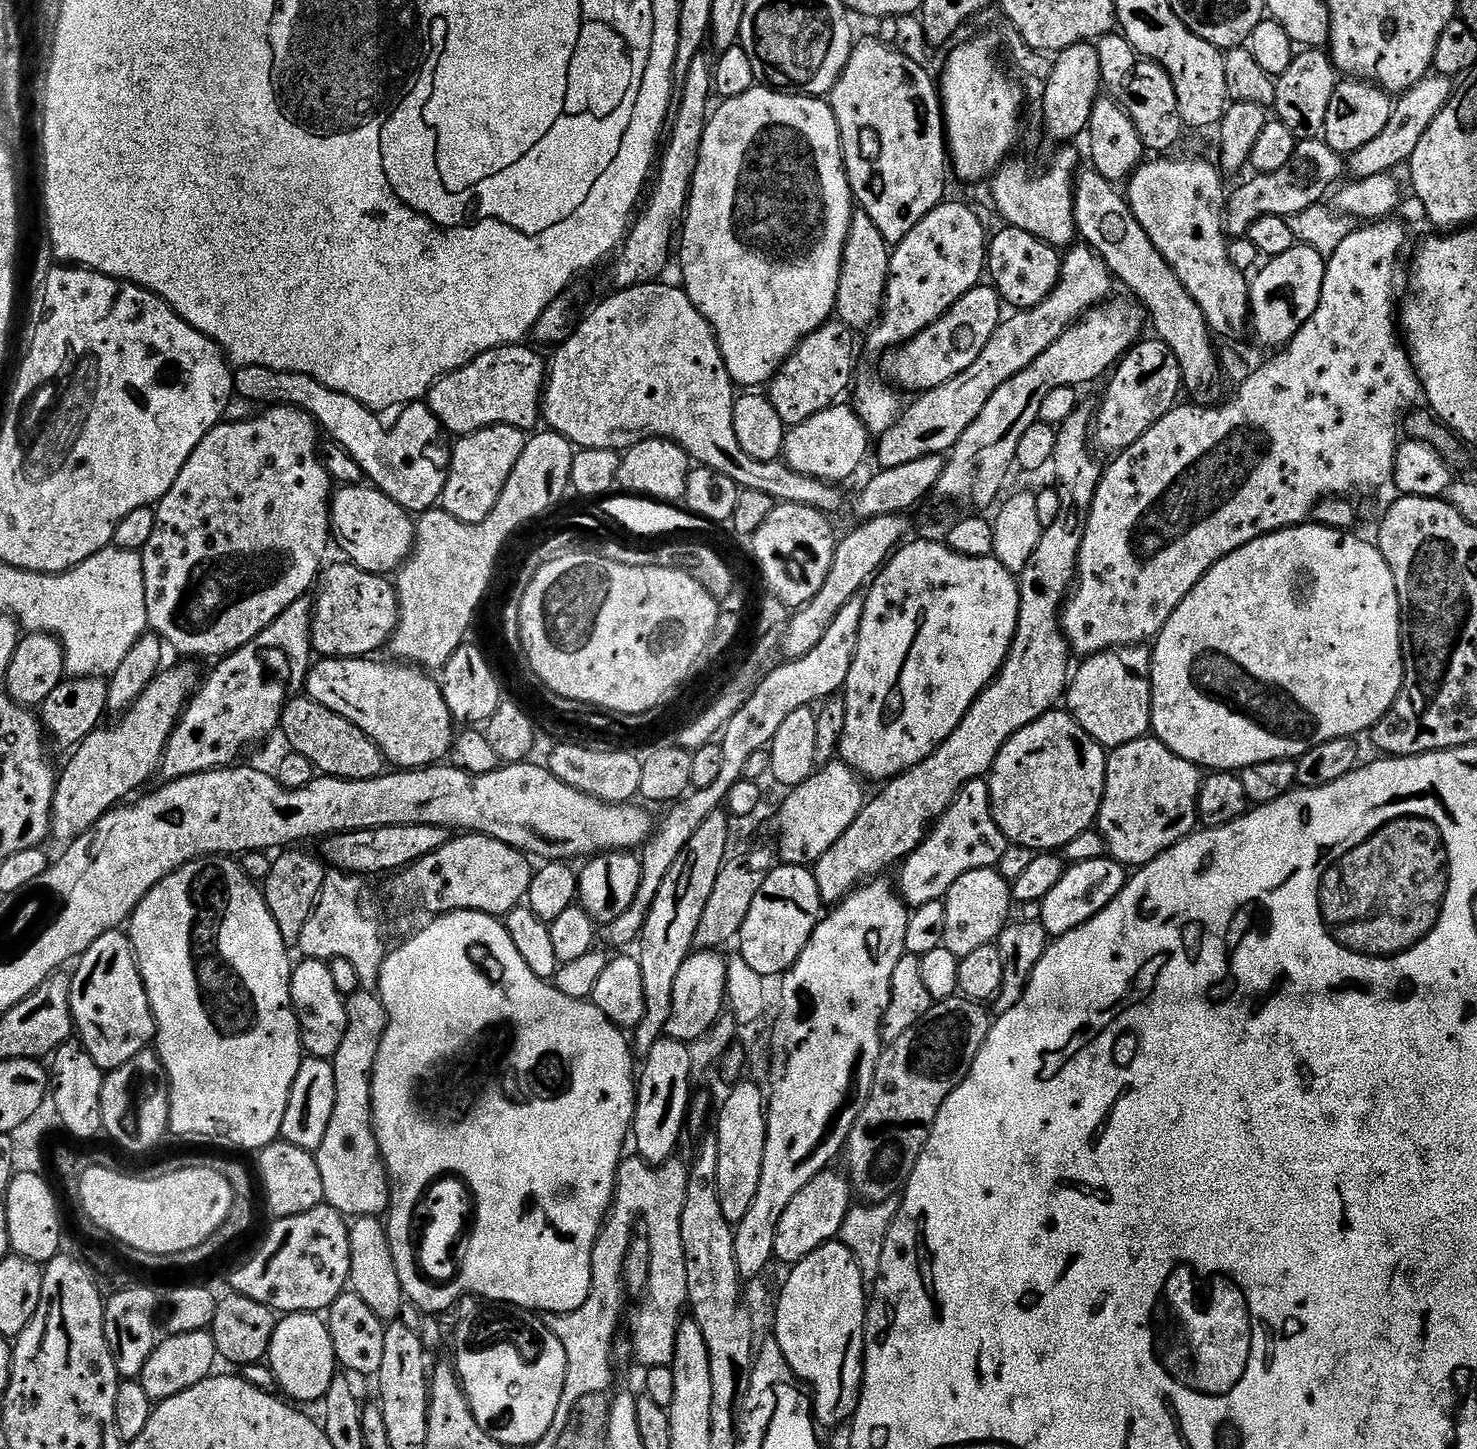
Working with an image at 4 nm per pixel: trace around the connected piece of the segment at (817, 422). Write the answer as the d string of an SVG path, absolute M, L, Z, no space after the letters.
M840 402L835 406L814 414L814 418L806 418L806 422L791 425L784 437L783 463L807 476L844 482L860 468L864 459L869 459L870 433L858 418L855 408Z

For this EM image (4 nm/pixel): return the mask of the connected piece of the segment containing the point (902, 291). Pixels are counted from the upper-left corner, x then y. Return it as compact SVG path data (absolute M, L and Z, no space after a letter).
M941 202L902 242L891 249L884 311L867 333L872 348L899 348L926 326L938 322L977 284L986 272L986 235L984 224L972 208L964 204Z

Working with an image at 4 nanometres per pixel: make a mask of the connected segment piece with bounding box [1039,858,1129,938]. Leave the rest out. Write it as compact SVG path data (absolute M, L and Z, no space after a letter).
M1111 858L1065 867L1058 884L1040 901L1040 925L1048 931L1049 937L1065 936L1108 906L1124 889L1128 877L1125 865Z

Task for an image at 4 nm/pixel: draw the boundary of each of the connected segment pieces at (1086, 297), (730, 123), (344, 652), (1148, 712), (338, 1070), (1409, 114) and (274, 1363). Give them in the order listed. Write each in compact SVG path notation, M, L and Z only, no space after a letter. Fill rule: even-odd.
M1072 246L1063 253L1060 265L1060 280L1054 291L1038 306L1013 311L1012 317L1001 319L994 330L986 350L962 374L950 378L937 388L917 395L900 417L878 438L874 448L874 460L880 468L906 466L917 458L938 456L951 452L962 434L982 414L986 402L1010 378L1026 370L1037 358L1062 335L1071 324L1076 323L1084 313L1107 301L1113 295L1114 277L1104 261L1087 246Z
M757 86L746 90L746 94L742 94L738 98L730 98L723 101L719 105L721 108L711 113L708 117L708 124L704 127L704 137L702 138L702 146L700 147L700 157L698 158L698 166L696 173L692 179L692 190L688 194L688 207L686 215L682 221L682 236L684 232L684 241L679 241L678 252L680 248L680 272L684 275L682 287L684 293L690 298L690 302L694 302L694 306L702 314L702 318L706 318L706 322L712 328L712 333L716 336L716 341L720 347L722 358L726 362L726 370L730 374L733 385L742 387L744 390L756 390L761 386L767 385L775 376L776 371L780 368L781 364L788 359L788 356L793 352L803 340L809 336L814 330L821 328L823 324L827 324L829 320L833 319L836 310L836 299L838 298L838 282L842 274L842 254L846 246L846 238L850 234L850 226L852 225L852 213L854 211L854 197L852 194L852 187L848 181L848 175L844 169L844 151L842 150L842 142L840 141L840 131L838 130L838 122L834 118L834 110L831 103L827 99L817 98L815 96L798 96L789 94L783 90L777 90L767 86Z
M341 561L329 568L327 565L314 588L312 651L320 658L363 659L375 655L391 641L400 617L400 600L395 585L387 577Z
M1128 644L1125 648L1107 648L1087 657L1080 669L1073 671L1066 693L1066 708L1083 730L1105 750L1126 746L1126 742L1145 739L1152 726L1152 653L1147 647Z
M359 990L345 999L346 1032L342 1034L342 1044L330 1057L334 1070L334 1106L330 1114L330 1122L326 1126L326 1134L322 1138L322 1146L314 1154L318 1162L318 1174L322 1174L323 1203L329 1204L346 1218L358 1216L383 1217L390 1202L390 1185L388 1171L384 1159L380 1157L380 1147L372 1129L372 1071L374 1058L378 1056L378 1046L382 1034L386 1030L388 1015L386 1006L376 992Z
M1429 74L1422 77L1413 88L1403 93L1393 103L1390 122L1371 142L1351 153L1346 160L1346 172L1353 181L1370 178L1374 175L1392 174L1396 168L1407 165L1412 159L1414 150L1418 150L1418 142L1422 142L1422 134L1430 130L1434 118L1448 104L1454 91L1454 80L1450 76Z
M289 1312L277 1319L266 1363L272 1369L277 1389L289 1401L323 1401L326 1390L330 1390L330 1382L334 1382L338 1374L334 1342L330 1338L327 1323L319 1315L310 1312Z

